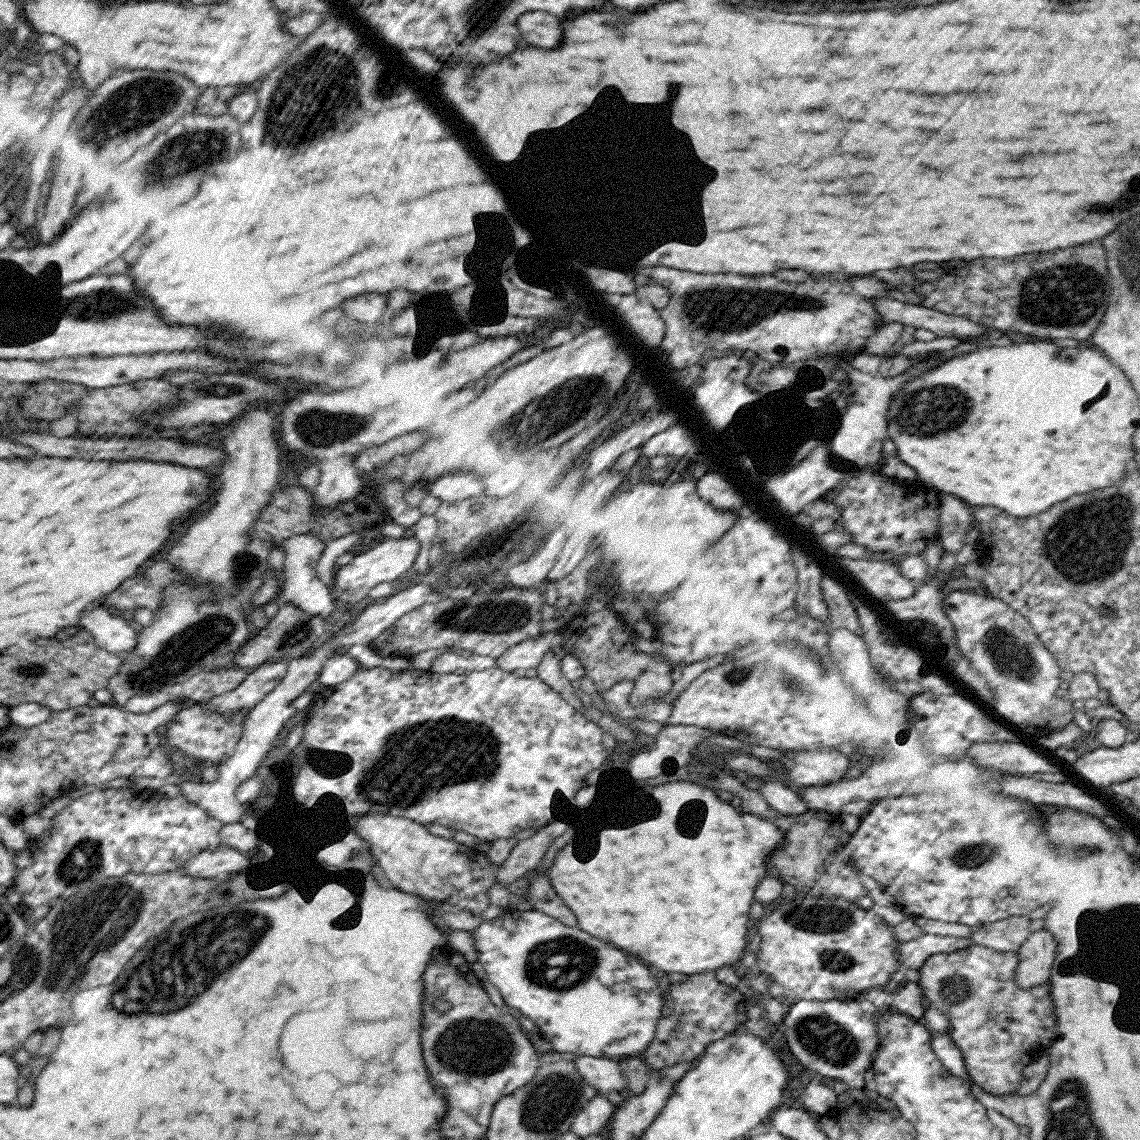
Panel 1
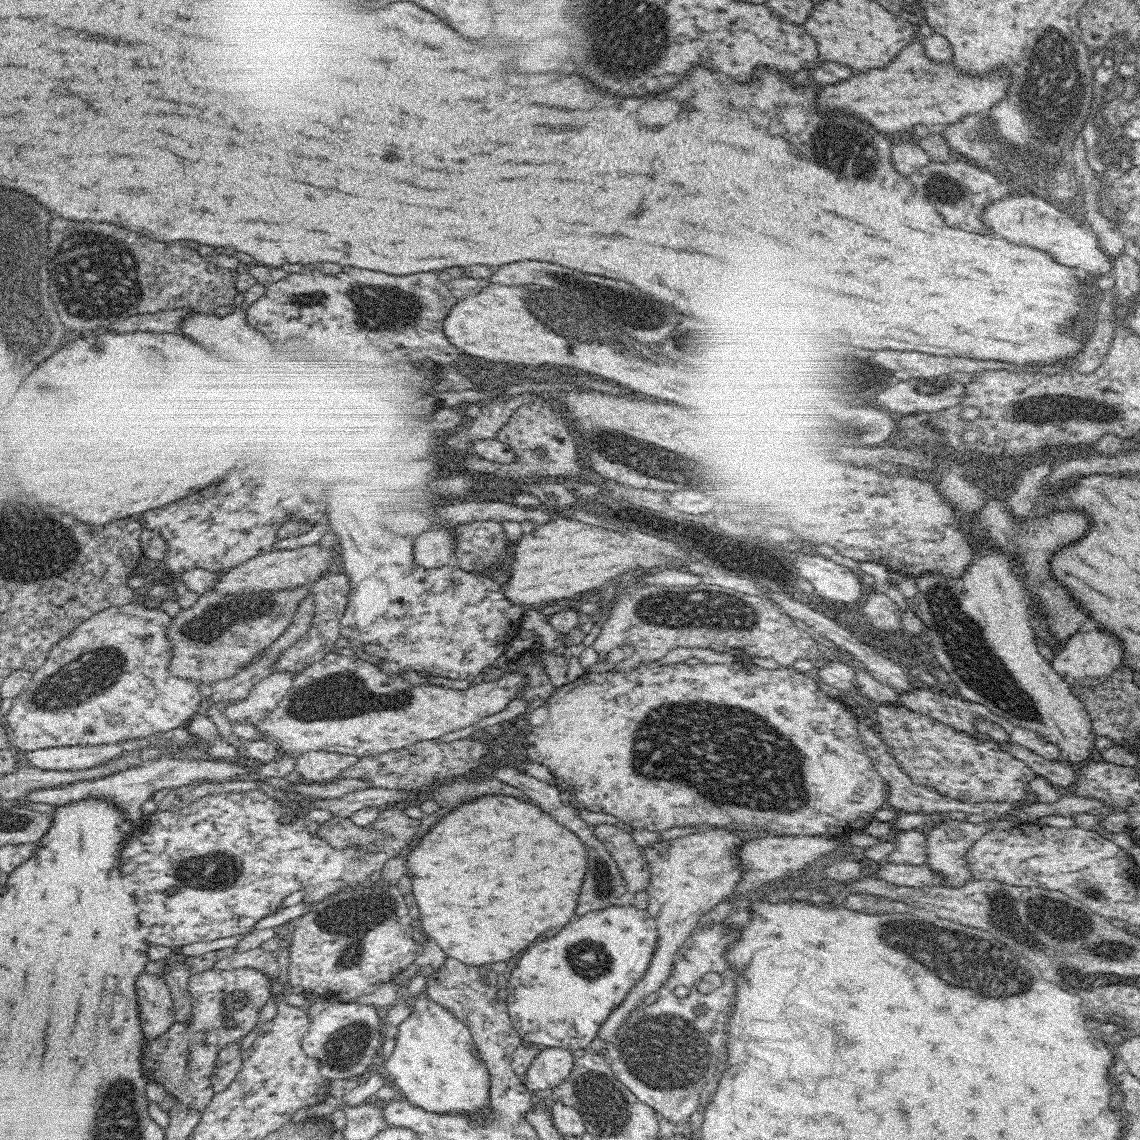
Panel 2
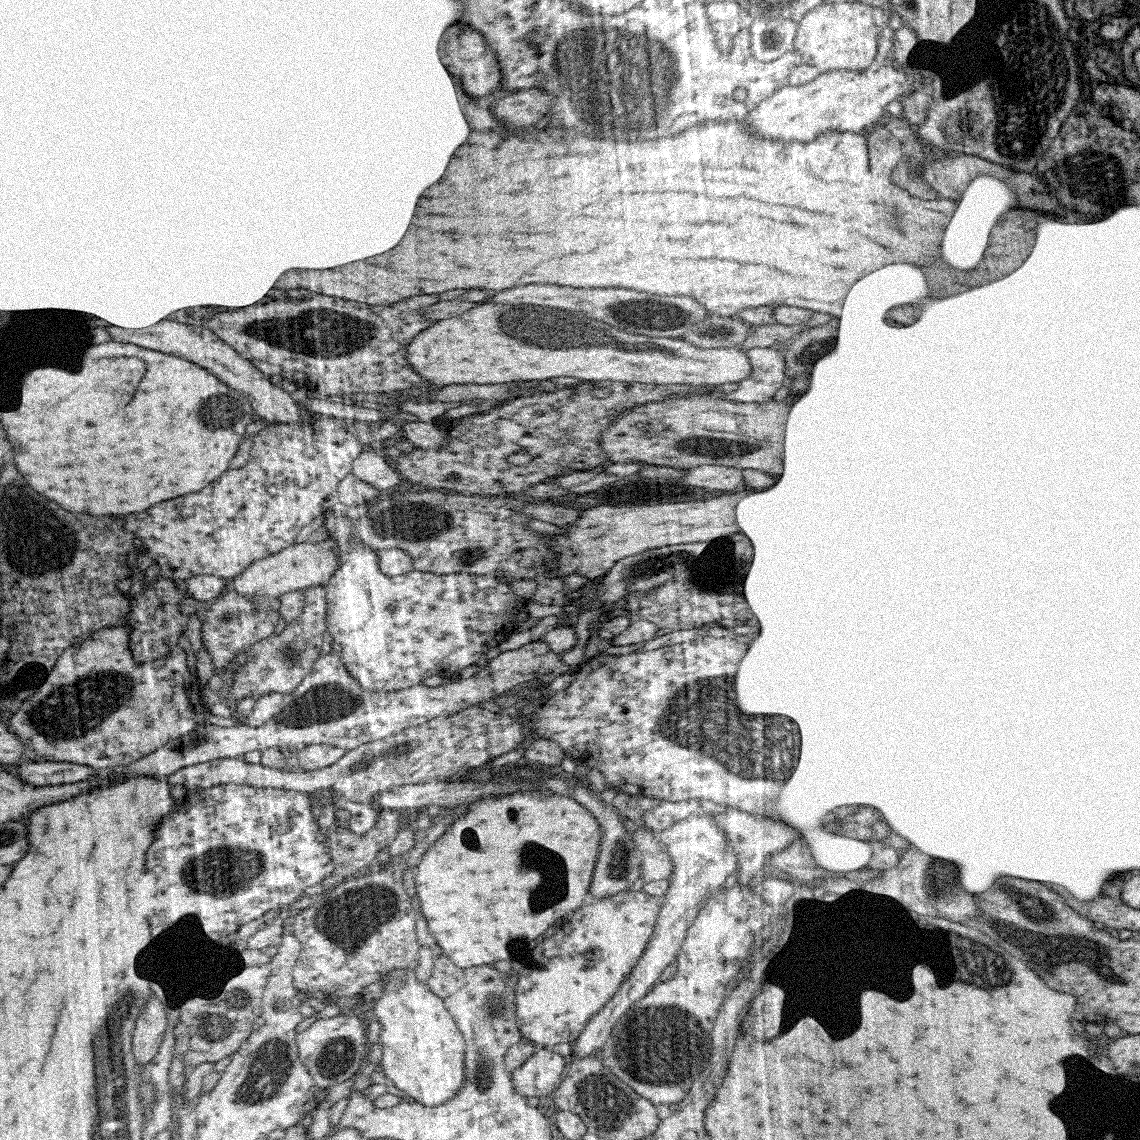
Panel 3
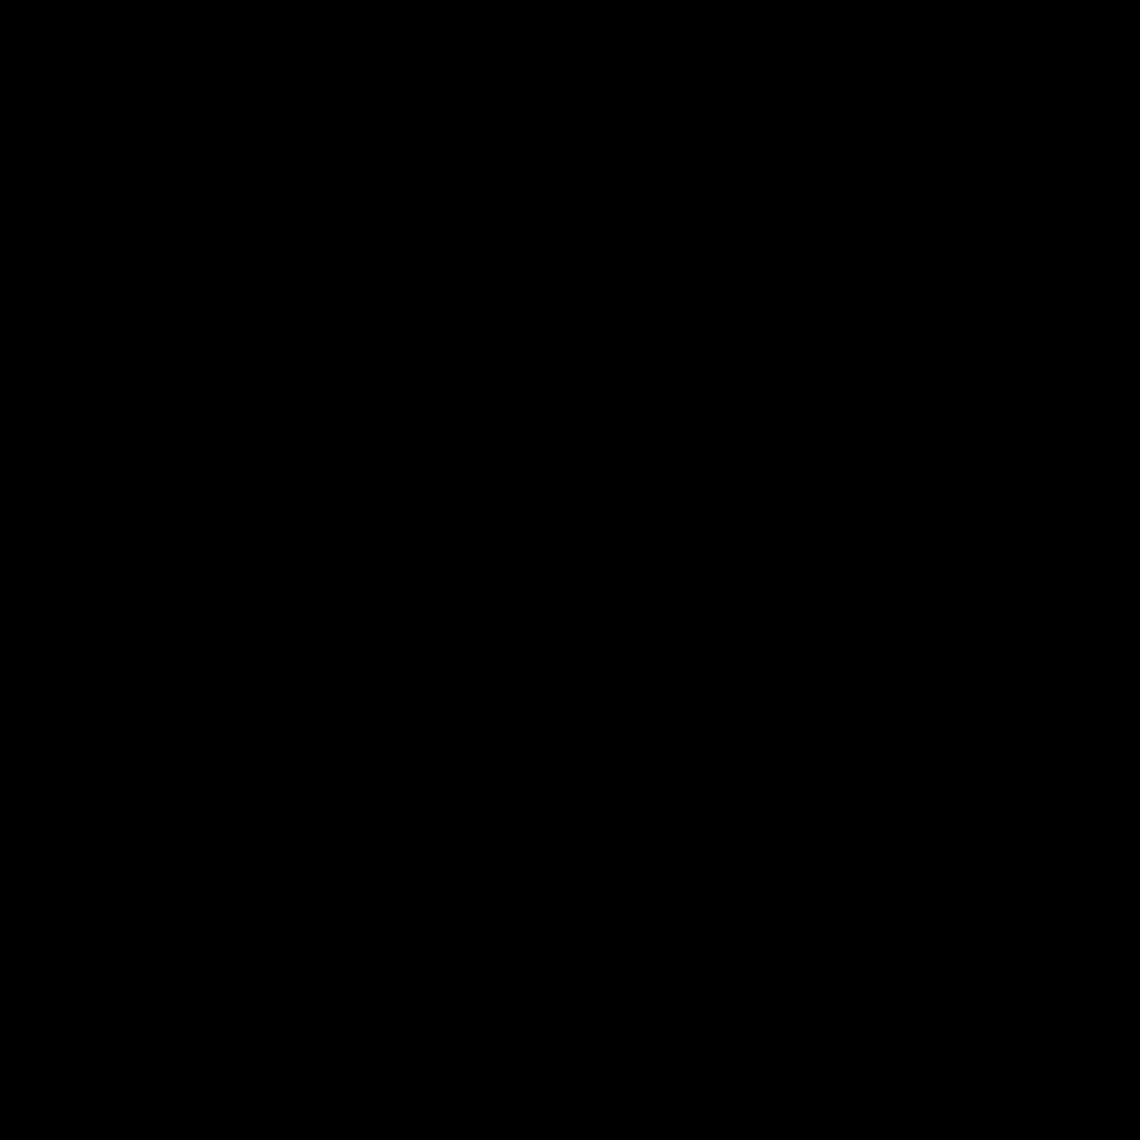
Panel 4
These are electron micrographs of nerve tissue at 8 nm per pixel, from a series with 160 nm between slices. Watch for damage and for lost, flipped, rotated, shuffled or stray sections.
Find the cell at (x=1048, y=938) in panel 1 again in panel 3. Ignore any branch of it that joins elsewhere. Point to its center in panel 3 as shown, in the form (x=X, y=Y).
(x=150, y=1027)

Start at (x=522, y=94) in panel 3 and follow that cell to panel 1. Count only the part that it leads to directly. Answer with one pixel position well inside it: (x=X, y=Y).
(x=540, y=28)

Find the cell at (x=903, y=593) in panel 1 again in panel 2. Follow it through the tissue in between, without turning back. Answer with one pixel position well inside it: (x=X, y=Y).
(x=281, y=570)

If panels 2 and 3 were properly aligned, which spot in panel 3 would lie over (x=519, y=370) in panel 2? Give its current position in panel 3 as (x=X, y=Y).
(x=499, y=381)

